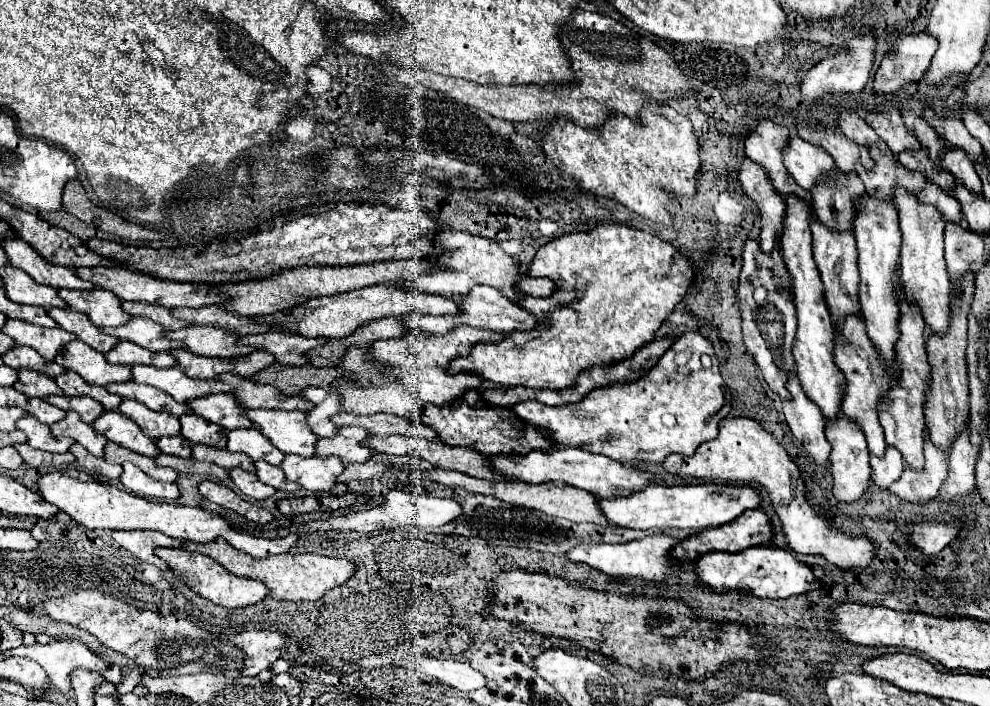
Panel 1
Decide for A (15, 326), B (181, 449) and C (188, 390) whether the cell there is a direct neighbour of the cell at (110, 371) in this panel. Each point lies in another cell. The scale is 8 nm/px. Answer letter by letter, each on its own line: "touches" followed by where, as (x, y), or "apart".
A: touches (64, 344)
B: apart
C: touches (131, 372)

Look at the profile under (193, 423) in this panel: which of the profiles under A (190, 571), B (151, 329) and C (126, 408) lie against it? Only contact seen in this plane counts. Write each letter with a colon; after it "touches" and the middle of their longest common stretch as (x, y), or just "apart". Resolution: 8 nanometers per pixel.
A: apart
B: apart
C: touches (179, 425)

